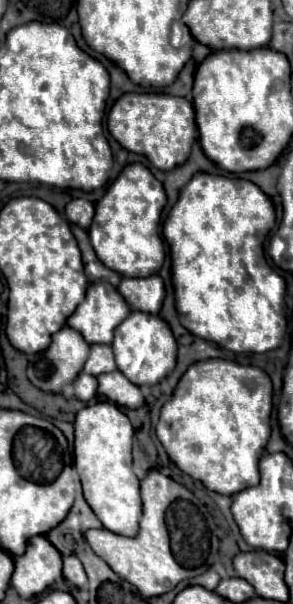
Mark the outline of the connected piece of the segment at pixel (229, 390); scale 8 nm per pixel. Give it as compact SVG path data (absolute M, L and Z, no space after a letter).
M207 359L191 365L183 379L179 379L173 397L163 405L161 419L157 423L157 437L163 443L169 459L193 479L205 483L207 489L221 495L235 495L247 487L259 483L259 457L271 435L271 379L265 371L251 365L239 365L225 359Z

